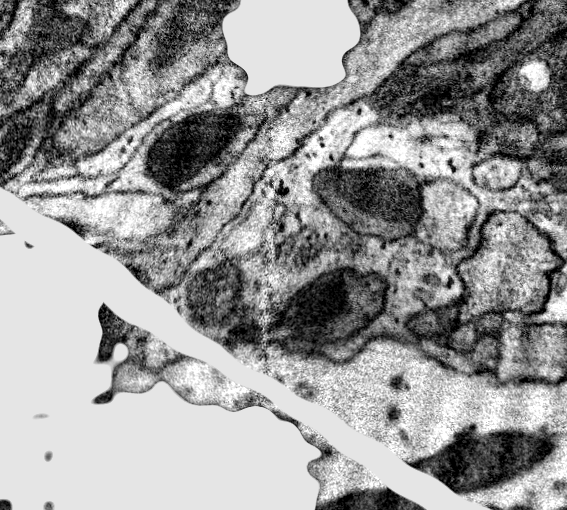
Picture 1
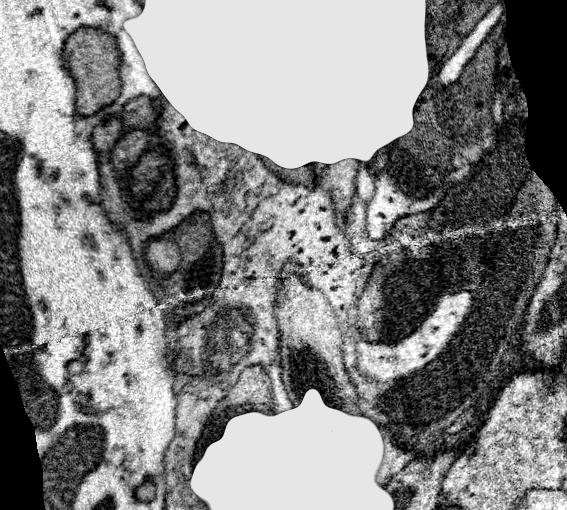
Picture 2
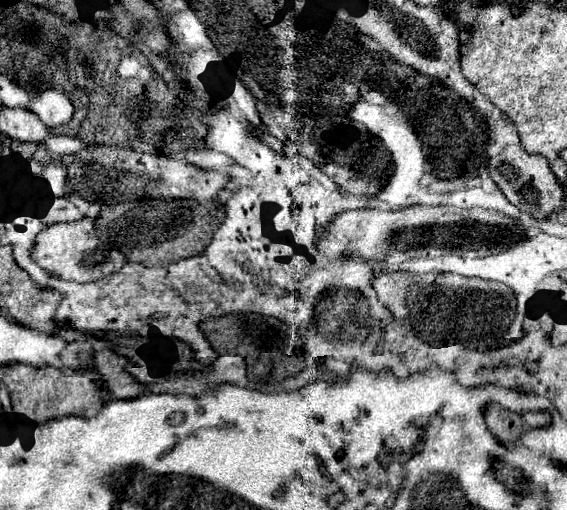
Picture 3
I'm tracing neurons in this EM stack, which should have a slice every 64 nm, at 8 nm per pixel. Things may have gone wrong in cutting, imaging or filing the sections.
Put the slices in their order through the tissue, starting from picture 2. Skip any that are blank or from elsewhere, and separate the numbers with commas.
2, 3, 1

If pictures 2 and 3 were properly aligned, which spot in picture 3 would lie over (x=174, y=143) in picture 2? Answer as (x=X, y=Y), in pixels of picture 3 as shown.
(x=127, y=337)

